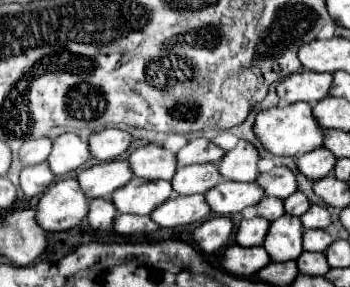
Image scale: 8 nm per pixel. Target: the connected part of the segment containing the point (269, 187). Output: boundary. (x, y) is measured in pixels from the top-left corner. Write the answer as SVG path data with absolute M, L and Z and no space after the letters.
M273 167L267 173L261 173L257 177L257 183L261 183L261 187L265 187L265 193L271 197L279 197L279 199L287 199L289 195L293 195L297 191L297 175L289 169L289 167Z

